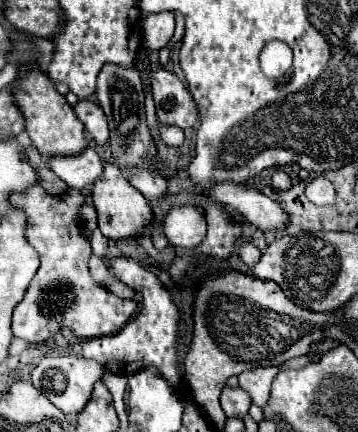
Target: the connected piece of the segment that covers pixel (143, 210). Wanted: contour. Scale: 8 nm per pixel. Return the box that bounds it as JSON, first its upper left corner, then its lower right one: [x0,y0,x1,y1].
[90,160,152,240]

